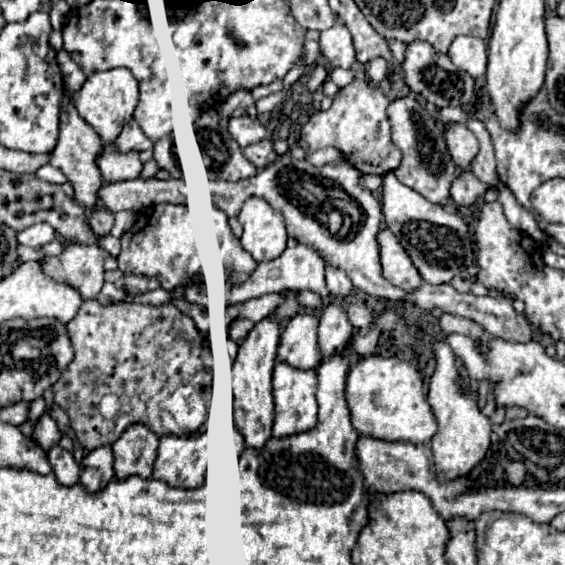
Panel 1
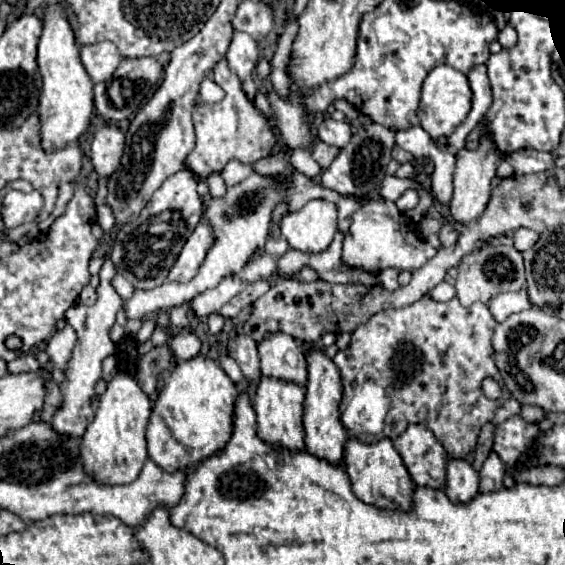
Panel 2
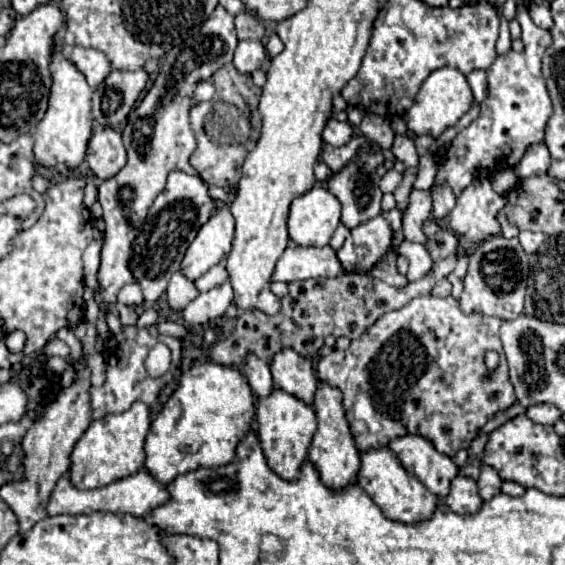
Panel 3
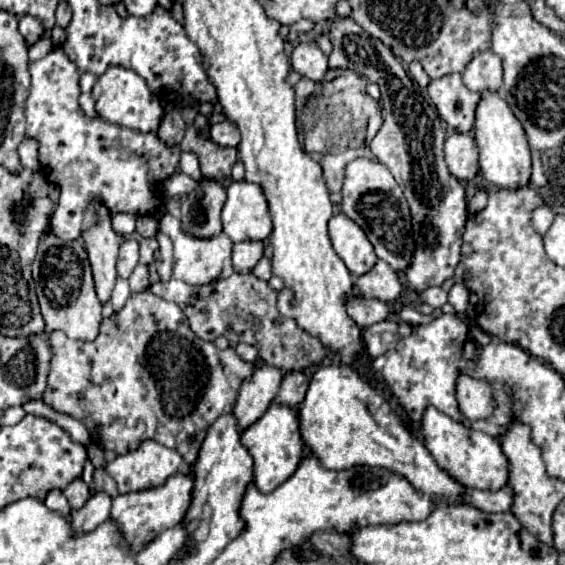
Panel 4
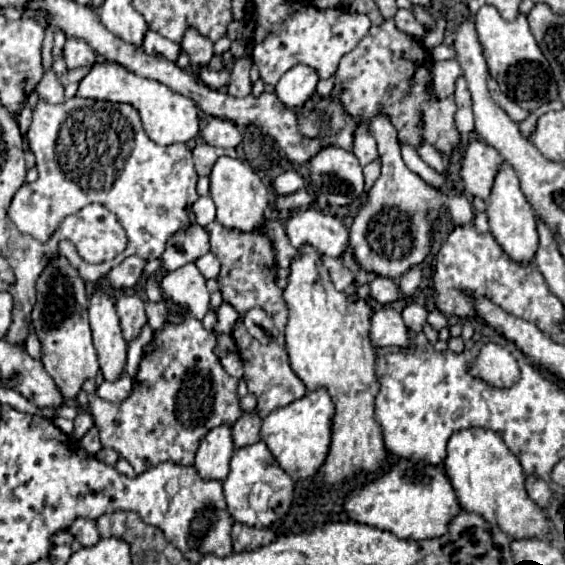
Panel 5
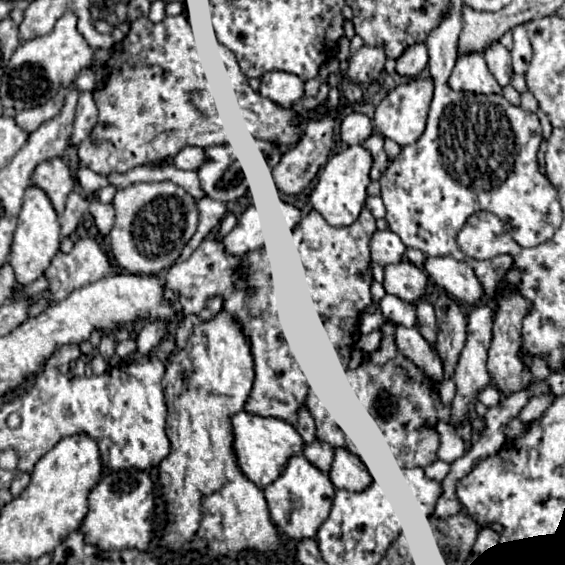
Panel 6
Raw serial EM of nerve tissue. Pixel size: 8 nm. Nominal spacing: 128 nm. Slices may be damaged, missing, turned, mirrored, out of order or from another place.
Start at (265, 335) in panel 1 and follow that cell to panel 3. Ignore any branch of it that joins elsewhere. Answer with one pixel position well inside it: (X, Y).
(338, 462)

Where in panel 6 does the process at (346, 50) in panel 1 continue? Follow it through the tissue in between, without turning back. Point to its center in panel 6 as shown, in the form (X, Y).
(283, 88)

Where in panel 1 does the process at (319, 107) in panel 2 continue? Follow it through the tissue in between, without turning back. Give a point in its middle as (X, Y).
(197, 36)

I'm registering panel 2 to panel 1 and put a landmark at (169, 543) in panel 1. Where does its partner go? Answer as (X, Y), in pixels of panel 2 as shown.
(379, 540)

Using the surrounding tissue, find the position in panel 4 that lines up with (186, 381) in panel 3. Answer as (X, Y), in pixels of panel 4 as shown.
(378, 381)

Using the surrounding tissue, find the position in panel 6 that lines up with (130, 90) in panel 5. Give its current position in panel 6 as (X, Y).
(442, 87)

